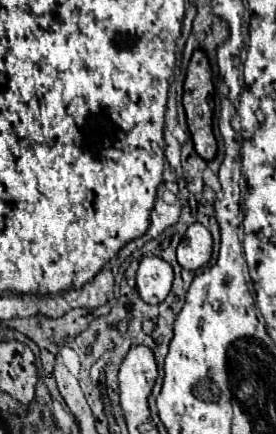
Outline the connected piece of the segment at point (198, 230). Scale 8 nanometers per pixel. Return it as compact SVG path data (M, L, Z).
M192 224L180 240L178 264L186 270L196 270L204 266L212 256L212 236L202 224Z

